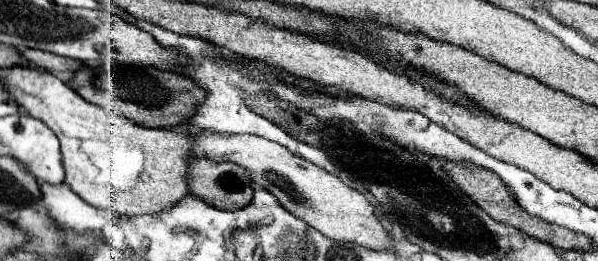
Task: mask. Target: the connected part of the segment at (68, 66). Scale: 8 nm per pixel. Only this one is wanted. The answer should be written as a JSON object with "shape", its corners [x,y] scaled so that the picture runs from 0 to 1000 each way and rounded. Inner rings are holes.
{"shape":[[[40,192],[37,215],[47,222],[54,245],[60,245],[64,261],[74,261],[84,284],[97,291],[104,314],[114,314],[124,276],[130,276],[134,261],[144,253],[144,245],[130,238],[130,230],[94,215],[94,207],[80,207],[80,199],[70,199],[70,192]]]}

